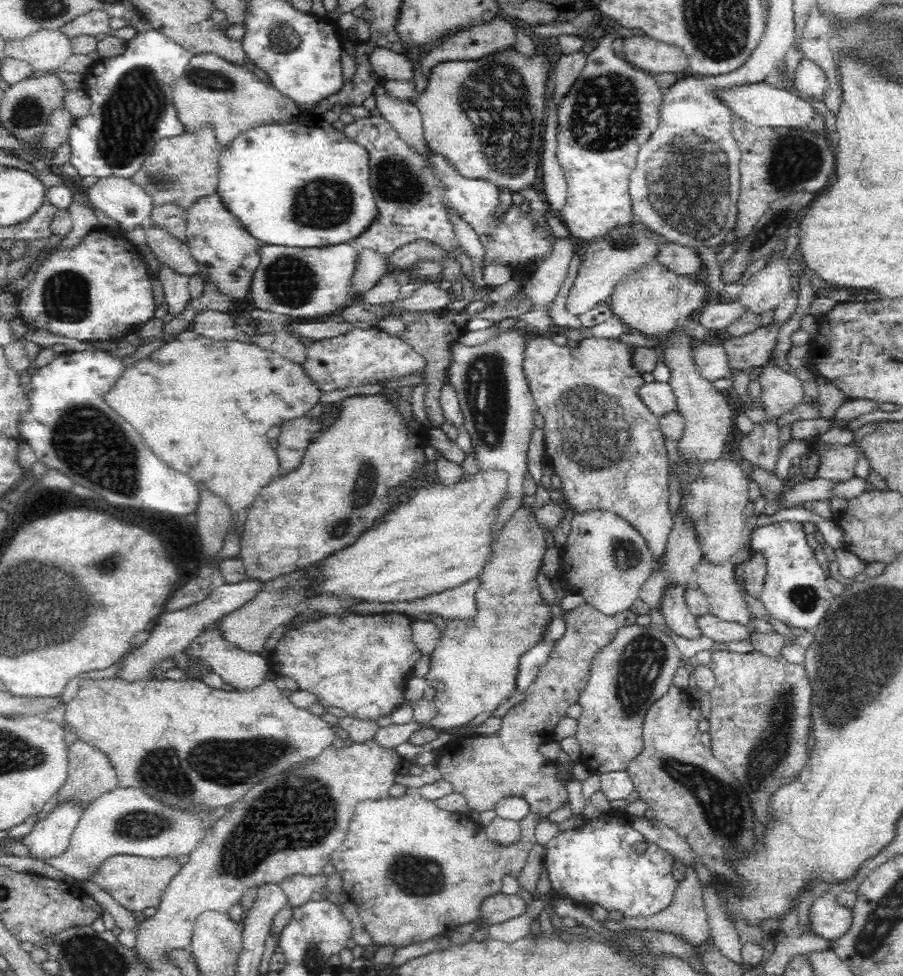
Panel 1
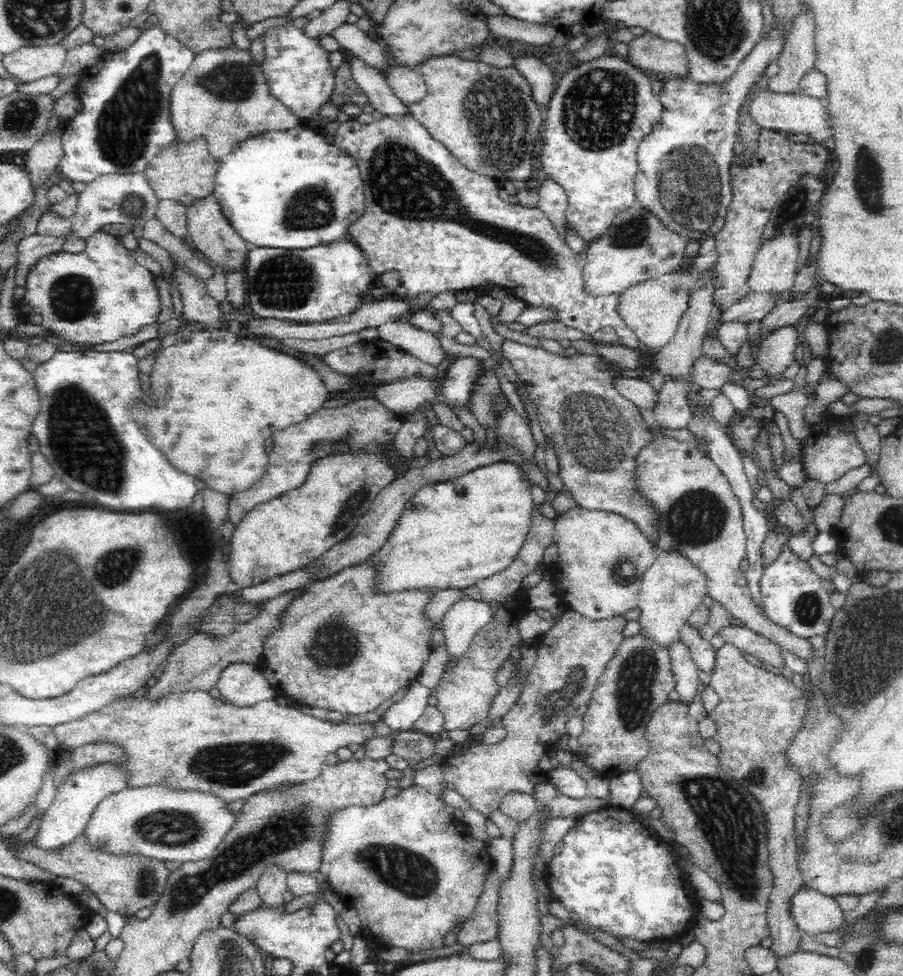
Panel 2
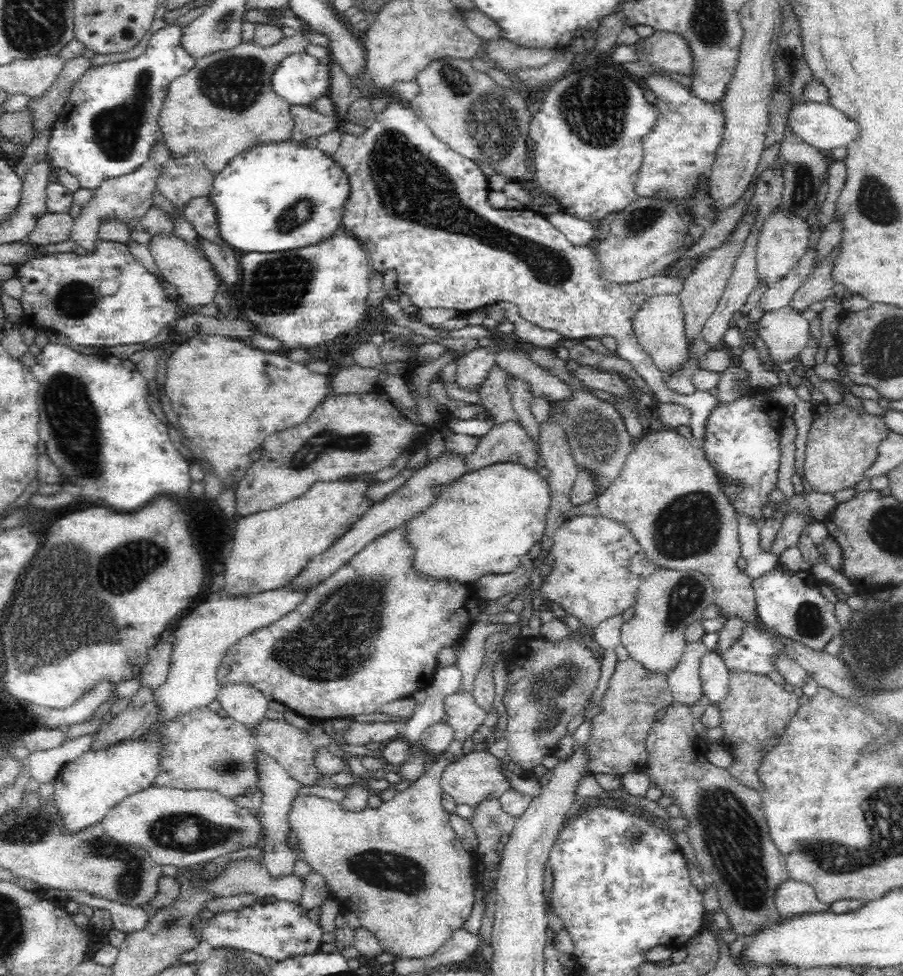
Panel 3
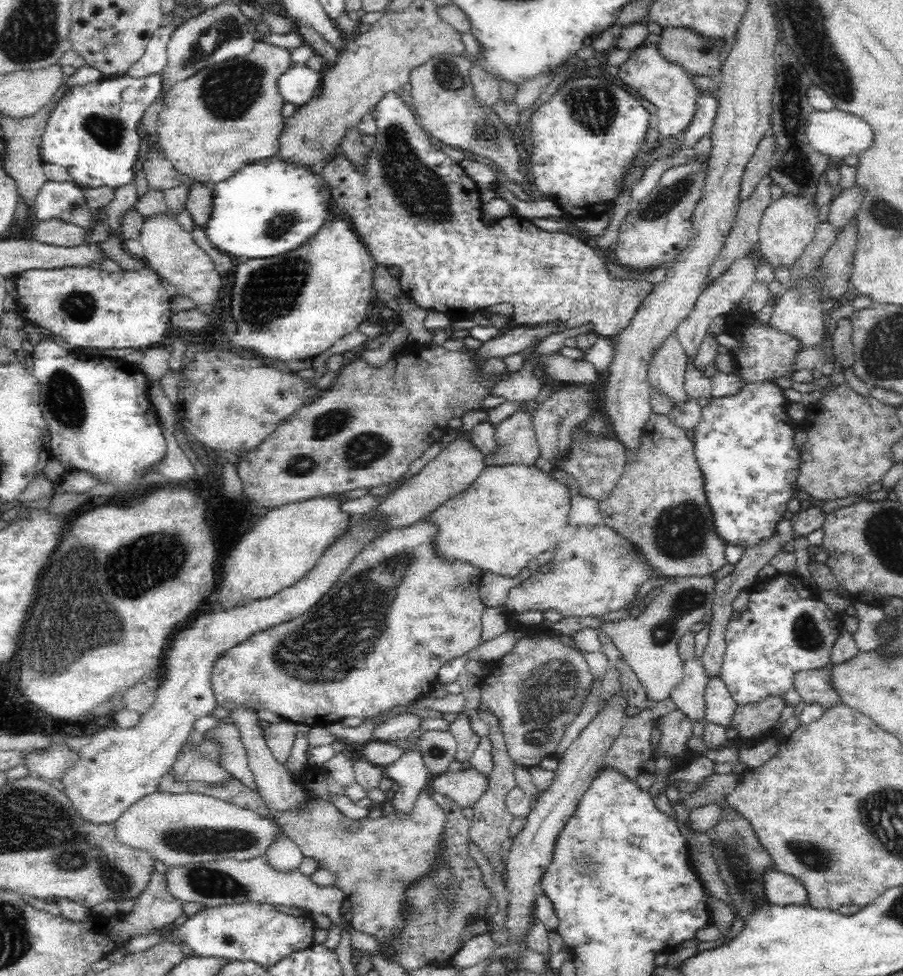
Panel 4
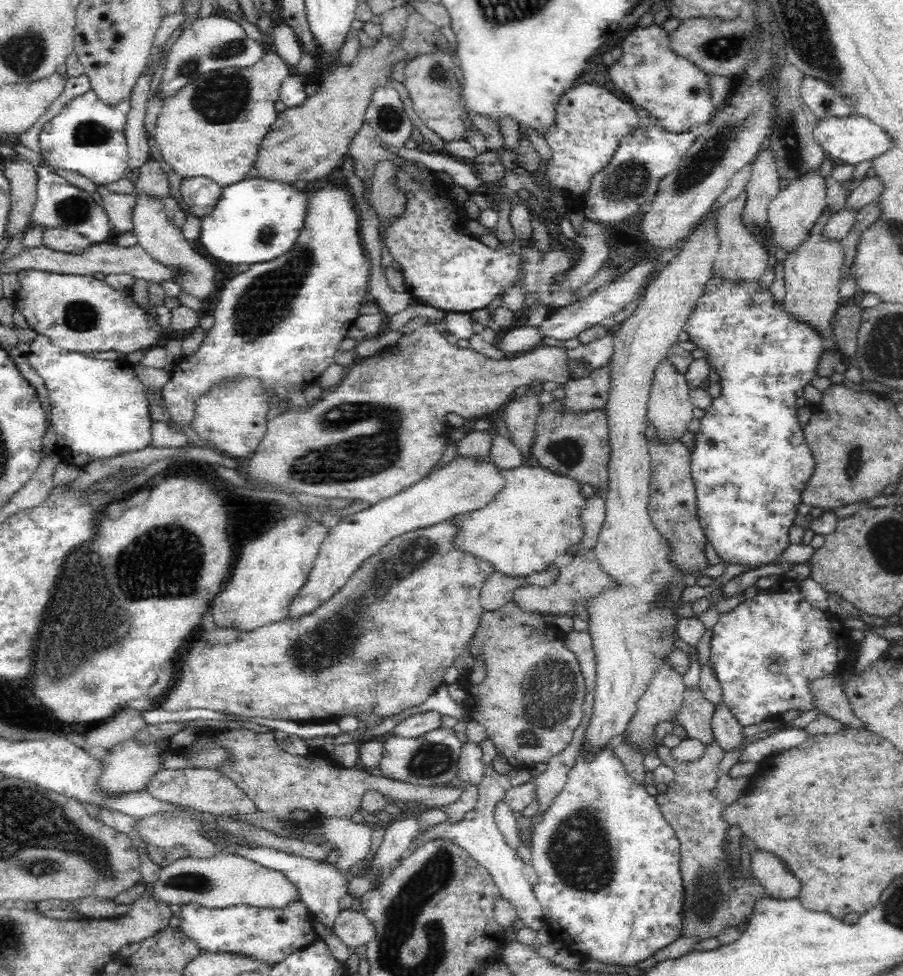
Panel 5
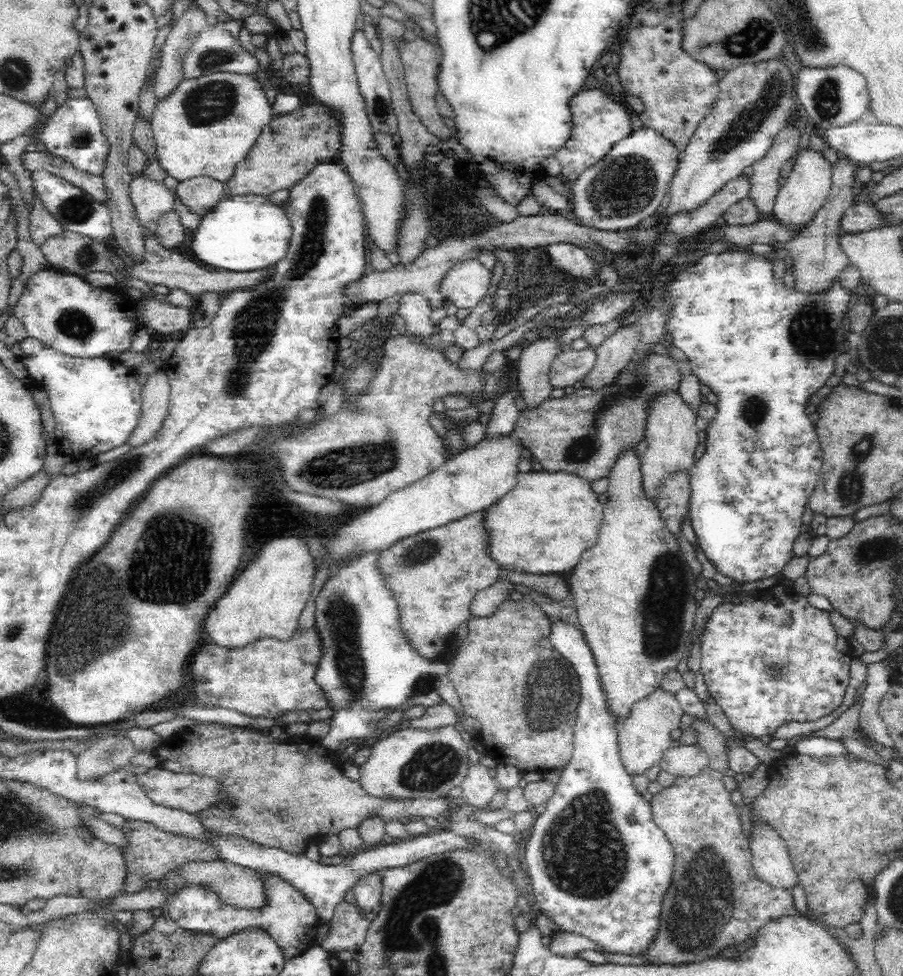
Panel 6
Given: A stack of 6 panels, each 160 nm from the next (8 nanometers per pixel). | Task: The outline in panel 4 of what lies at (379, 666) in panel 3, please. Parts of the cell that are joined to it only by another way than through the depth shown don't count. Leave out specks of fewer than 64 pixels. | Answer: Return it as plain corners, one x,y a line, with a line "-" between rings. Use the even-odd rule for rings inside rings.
420,519
408,526
384,533
369,545
366,545
366,548
354,557
352,564
342,573
342,576
339,576
330,591
324,594
322,600
313,608
310,608
308,612
295,617
293,620
256,632
253,636
250,636
250,639
244,640
241,644
223,652
223,656
218,658
214,664
210,680
210,687
213,688
217,706
227,710
242,706
245,709
252,709
255,713
259,710
268,710
268,712
274,712
286,721
302,723
309,728
326,728
328,722
342,721
342,718
348,718
348,716
370,718
385,710
390,710
396,706
406,706
408,703
429,696
434,684
439,680
439,671
444,664
468,656
471,650
482,644
482,614
486,610
481,602
479,590
484,570
470,563
444,559
435,550
435,543
432,542
435,534
435,524
427,519

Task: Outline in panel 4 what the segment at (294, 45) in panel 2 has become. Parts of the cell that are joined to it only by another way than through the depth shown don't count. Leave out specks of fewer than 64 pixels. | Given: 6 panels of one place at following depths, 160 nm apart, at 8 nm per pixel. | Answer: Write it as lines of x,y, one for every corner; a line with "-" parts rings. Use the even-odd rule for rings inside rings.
292,63
279,76
277,85
285,102
302,107
312,99
314,90
321,84
321,71
313,71
305,64

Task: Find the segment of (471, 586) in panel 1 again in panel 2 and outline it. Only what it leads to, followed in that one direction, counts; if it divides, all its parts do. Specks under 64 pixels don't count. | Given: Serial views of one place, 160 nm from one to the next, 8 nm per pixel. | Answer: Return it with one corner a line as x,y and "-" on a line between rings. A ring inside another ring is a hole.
468,597
451,603
443,618
441,638
446,641
447,666
465,657
471,642
482,628
494,620
494,612
484,602
475,602

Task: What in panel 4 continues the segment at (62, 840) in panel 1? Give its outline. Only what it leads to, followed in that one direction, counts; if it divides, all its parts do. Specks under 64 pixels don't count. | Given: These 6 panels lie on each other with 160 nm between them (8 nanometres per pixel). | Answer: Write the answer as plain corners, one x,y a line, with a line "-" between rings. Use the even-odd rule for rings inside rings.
373,511
352,515
346,532
325,548
317,563
297,583
266,600
198,616
176,634
168,650
165,669
168,674
163,674
164,682
157,684
154,704
133,728
114,730
114,725
108,723
108,730
103,728
92,735
90,744
79,751
79,761
58,782
79,816
94,824
113,823
143,796
156,792
160,779
171,770
181,747
191,738
192,724
217,707
210,680
214,664
223,652
250,639
256,632
308,612
330,591
366,545
392,529
381,514

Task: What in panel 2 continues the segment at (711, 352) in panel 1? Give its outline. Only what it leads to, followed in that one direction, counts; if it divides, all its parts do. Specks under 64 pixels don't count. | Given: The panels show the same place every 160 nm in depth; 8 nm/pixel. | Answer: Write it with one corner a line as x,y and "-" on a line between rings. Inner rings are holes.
700,355
692,364
692,382
700,389
720,389
730,380
732,369
726,365

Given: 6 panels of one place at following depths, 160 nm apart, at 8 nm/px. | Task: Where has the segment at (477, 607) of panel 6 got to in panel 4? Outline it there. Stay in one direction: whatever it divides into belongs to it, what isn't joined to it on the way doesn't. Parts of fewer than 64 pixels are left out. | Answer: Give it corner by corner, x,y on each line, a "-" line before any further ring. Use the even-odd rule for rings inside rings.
528,568
523,569
515,577
505,577
484,571
479,584
481,602
486,608
498,608
506,605
511,588
522,584
530,575
531,572

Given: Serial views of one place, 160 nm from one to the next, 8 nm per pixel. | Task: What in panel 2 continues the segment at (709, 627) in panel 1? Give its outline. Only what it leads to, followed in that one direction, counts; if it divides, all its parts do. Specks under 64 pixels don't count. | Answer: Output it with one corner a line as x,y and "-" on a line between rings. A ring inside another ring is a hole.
726,626
720,631
724,643
728,642
738,647
741,652
755,656
770,668
780,671
786,665
784,661
784,652
778,648
778,645
768,641
764,636
759,636
748,628
736,626

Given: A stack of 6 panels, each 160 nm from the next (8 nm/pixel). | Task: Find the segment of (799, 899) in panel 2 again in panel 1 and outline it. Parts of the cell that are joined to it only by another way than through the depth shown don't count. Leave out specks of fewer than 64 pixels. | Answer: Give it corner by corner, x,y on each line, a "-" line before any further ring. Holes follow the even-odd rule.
828,892
820,894
810,908
812,929
824,940
835,941
842,938
852,926
853,912
834,901

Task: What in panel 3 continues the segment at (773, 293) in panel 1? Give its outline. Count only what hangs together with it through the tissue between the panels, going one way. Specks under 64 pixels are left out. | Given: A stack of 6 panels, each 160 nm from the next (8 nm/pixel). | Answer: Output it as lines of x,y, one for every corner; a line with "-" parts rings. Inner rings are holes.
779,207
766,216
765,223
758,232
757,244
757,273
762,283
766,283
768,286
774,284
797,266
800,258
809,248
810,233
812,233
809,228
810,225
806,223
806,220
795,214
784,212

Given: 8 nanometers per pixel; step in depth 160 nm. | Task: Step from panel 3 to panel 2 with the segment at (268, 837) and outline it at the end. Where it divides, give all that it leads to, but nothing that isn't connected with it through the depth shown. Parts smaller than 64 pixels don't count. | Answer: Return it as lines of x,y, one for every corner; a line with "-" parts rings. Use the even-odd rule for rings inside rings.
272,864
266,868
257,883
257,891
264,907
284,905
284,893
287,888
287,877
282,867

